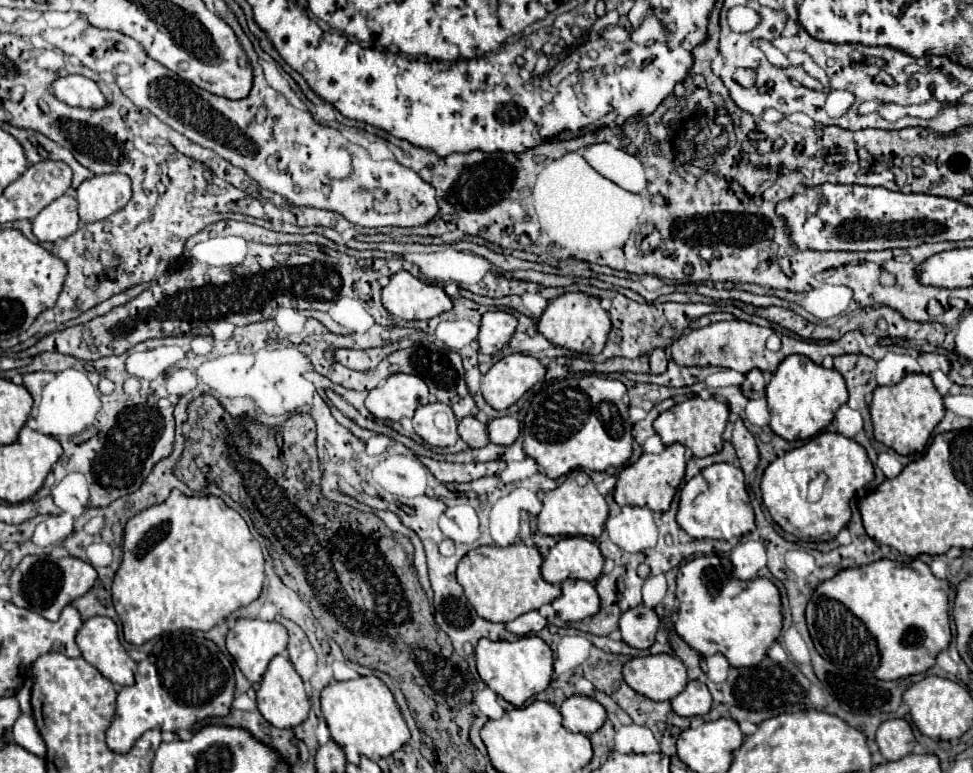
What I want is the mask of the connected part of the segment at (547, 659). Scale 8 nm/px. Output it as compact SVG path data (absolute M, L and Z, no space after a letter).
M522 636L518 640L488 640L482 638L476 646L476 664L478 674L488 688L492 688L498 696L514 706L522 706L534 694L546 690L554 674L554 654L550 646L538 636Z

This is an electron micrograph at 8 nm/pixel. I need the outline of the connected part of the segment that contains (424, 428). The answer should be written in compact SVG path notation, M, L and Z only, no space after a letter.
M430 402L426 406L420 406L414 414L414 430L416 434L432 444L432 446L454 446L458 436L458 420L452 414L452 408L442 402Z

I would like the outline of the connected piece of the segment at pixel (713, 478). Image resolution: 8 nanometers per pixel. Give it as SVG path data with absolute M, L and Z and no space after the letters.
M722 462L722 464L712 464L700 470L694 478L690 478L680 490L678 524L692 538L732 540L756 530L754 510L750 506L750 496L744 486L742 470L734 464Z

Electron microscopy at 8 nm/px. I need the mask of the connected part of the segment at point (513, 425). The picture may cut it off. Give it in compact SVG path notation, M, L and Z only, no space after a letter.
M500 416L500 418L494 418L488 422L488 430L490 430L490 440L494 444L508 446L518 438L520 424L512 416Z

